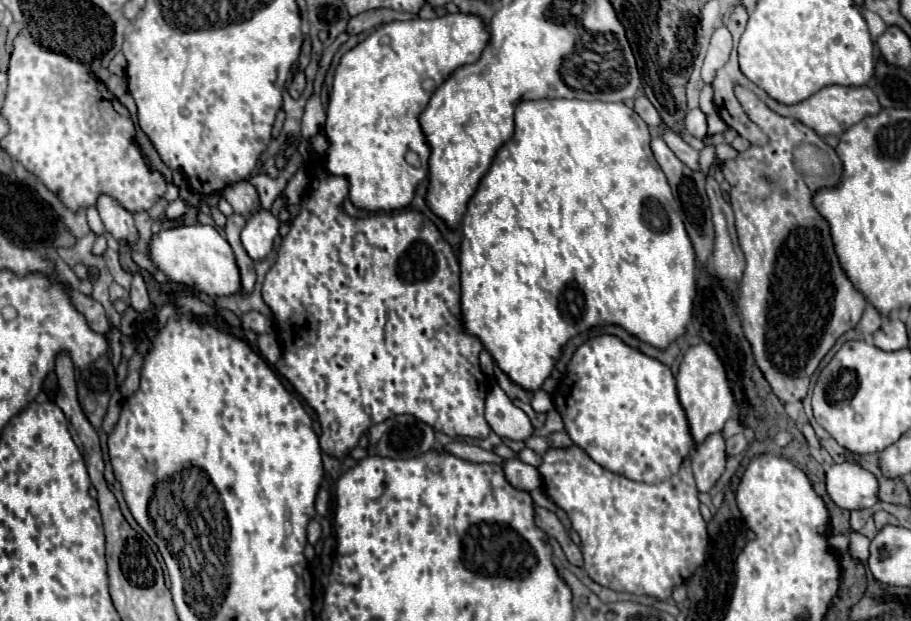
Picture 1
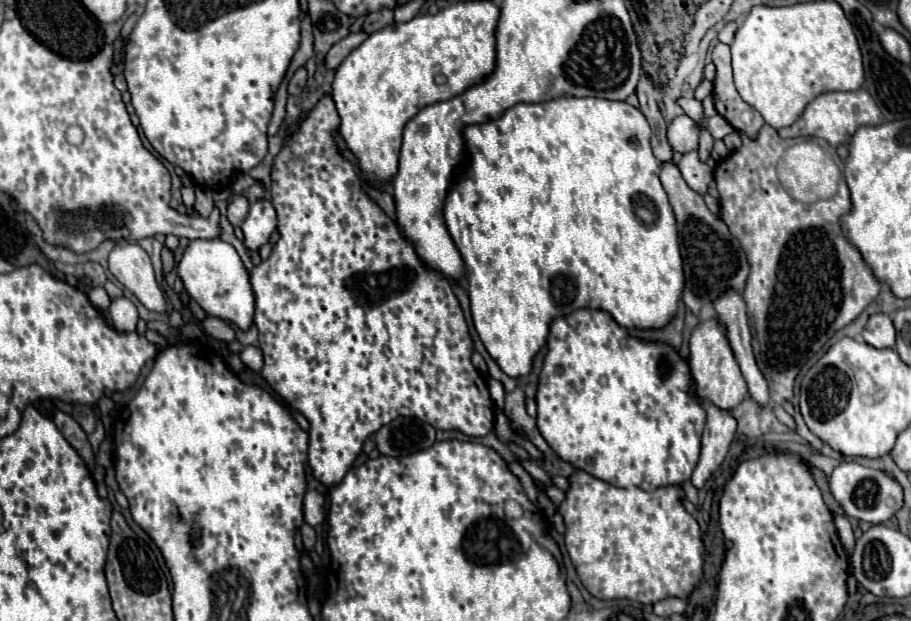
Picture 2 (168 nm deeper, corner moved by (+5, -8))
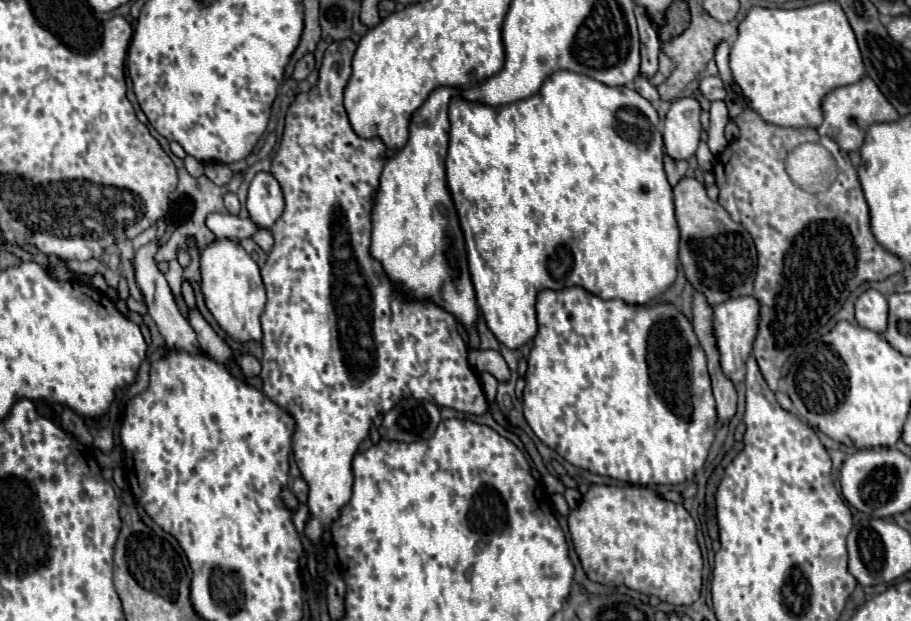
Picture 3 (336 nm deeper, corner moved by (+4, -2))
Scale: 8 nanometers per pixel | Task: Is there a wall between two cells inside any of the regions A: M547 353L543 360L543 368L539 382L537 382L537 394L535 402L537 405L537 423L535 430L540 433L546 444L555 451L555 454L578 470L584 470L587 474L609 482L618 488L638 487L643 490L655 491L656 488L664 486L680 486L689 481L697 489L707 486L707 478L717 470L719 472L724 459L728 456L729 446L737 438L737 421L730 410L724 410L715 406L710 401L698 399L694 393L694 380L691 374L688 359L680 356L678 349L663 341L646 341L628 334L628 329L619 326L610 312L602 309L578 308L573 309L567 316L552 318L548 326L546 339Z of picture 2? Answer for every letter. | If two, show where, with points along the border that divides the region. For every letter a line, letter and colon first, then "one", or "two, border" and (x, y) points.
A: two, border (705, 401), (703, 403), (705, 423), (701, 435), (700, 450), (690, 479)

